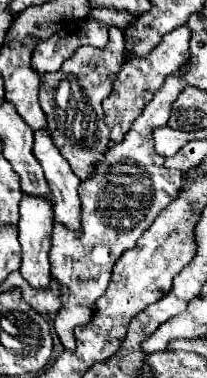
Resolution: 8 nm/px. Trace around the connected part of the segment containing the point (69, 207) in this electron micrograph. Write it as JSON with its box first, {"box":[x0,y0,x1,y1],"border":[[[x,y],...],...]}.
{"box":[32,128,80,230],"border":[[[48,128],[34,132],[32,154],[42,164],[50,194],[54,198],[54,222],[60,222],[72,230],[80,230],[80,198],[76,192],[80,178],[72,172],[70,164],[52,144]]]}

